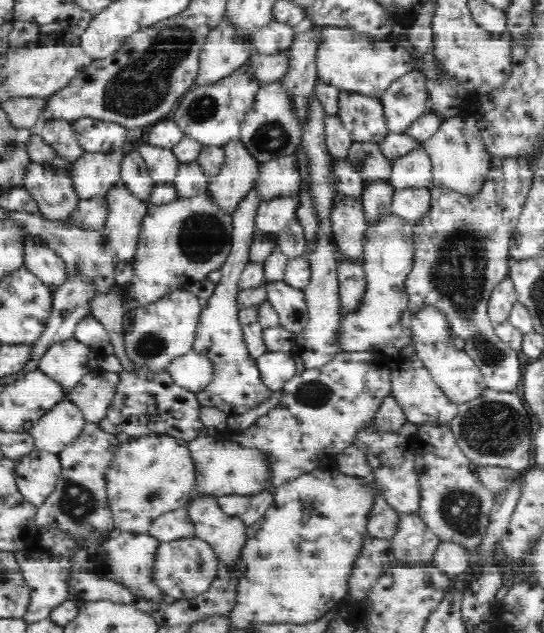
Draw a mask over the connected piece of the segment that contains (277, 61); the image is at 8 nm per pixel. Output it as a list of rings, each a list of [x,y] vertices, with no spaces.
[[[288,50],[270,55],[256,53],[246,66],[260,78],[260,83],[282,81],[292,69],[292,56]]]

